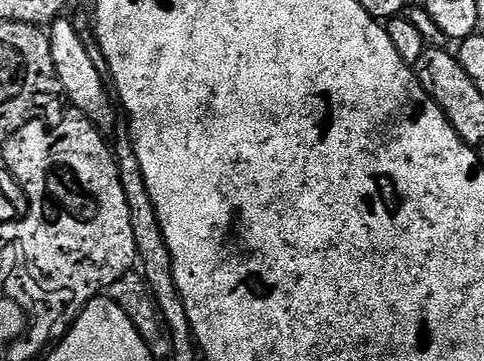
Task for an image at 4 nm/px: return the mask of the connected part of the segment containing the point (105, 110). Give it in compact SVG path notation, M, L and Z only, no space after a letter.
M60 16L50 23L49 37L53 52L53 68L57 72L65 98L68 98L75 105L72 107L78 113L86 116L99 129L100 134L104 136L114 135L115 127L121 118L120 115L115 115L117 106L113 101L108 79L97 72L96 65L89 57L88 49L85 48L84 35L79 34L78 28L67 19L67 16Z

